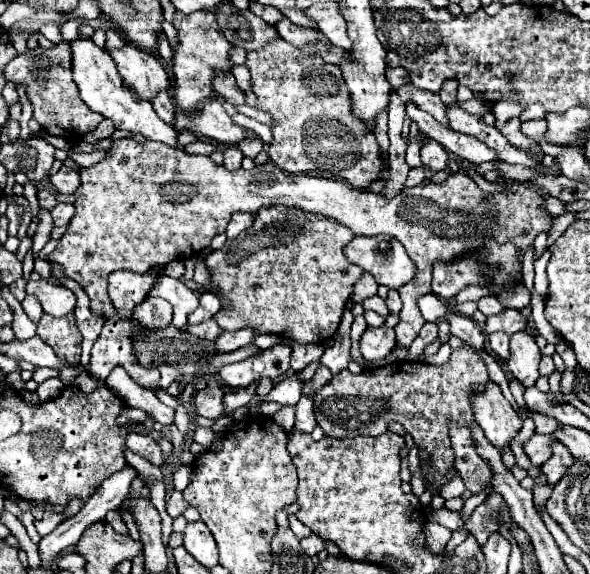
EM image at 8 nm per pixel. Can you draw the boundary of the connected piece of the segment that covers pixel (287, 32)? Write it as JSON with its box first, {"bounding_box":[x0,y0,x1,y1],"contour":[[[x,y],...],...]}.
{"bounding_box":[276,17,328,47],"contour":[[[282,17],[278,23],[276,23],[276,31],[280,33],[280,37],[284,39],[284,41],[288,41],[290,45],[294,45],[294,47],[302,47],[302,45],[306,45],[306,43],[310,43],[310,41],[328,41],[328,39],[324,39],[324,35],[320,35],[320,33],[316,33],[316,31],[312,31],[312,29],[306,29],[306,27],[300,27],[300,25],[294,25],[288,17]]]}

